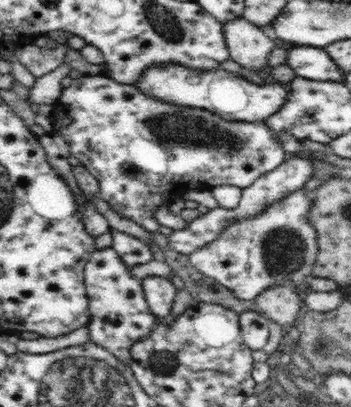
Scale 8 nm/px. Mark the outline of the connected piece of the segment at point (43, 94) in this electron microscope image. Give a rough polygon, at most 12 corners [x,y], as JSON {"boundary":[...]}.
{"boundary":[[66,64],[37,78],[28,101],[54,105],[62,79],[72,71]]}

